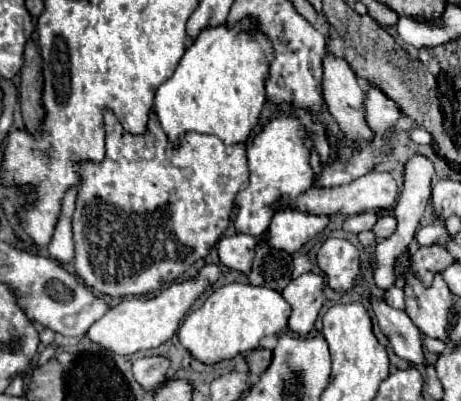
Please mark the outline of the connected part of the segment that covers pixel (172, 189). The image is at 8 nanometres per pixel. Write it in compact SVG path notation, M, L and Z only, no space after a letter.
M105 111L105 159L101 163L83 163L81 165L81 185L77 193L77 203L75 203L75 213L73 213L73 241L75 241L75 261L73 267L79 275L79 279L91 287L95 293L101 297L129 297L129 295L149 295L163 285L167 285L171 279L175 281L181 277L195 261L203 259L209 255L213 245L223 237L223 233L229 227L229 219L233 213L235 205L235 195L249 185L249 169L247 169L247 155L245 155L245 145L223 145L219 137L215 135L203 135L203 133L187 133L181 137L179 149L173 149L173 145L167 141L167 135L163 133L157 115L151 113L147 133L143 135L131 135L125 133L125 129L119 125L117 117L111 111Z

